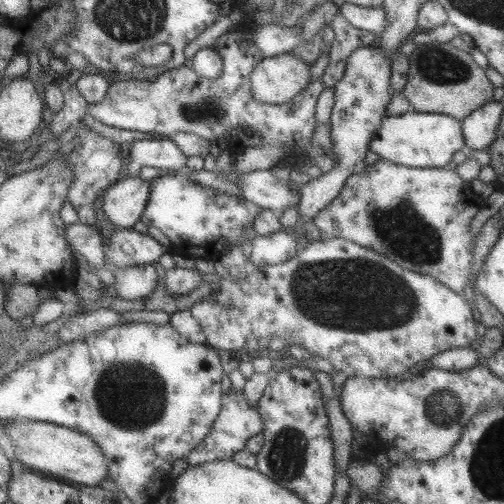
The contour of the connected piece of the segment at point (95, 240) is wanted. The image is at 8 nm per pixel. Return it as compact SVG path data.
M80 221L67 225L66 241L68 241L71 250L80 252L80 255L90 263L90 267L94 267L94 269L105 268L102 236L96 228Z

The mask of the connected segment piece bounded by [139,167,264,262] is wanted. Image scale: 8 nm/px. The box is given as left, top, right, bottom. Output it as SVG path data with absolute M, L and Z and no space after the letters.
M184 167L164 172L149 181L148 202L139 220L148 228L160 229L168 236L172 252L182 257L216 262L240 244L240 240L248 246L258 236L253 222L264 208L242 196L228 196L221 190L202 186L189 177L189 171Z

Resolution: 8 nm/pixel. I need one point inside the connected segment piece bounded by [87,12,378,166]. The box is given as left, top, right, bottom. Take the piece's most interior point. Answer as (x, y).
(180, 100)

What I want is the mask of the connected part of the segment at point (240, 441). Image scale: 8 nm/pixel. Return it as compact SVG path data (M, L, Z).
M232 387L228 393L222 395L220 412L213 422L207 438L202 440L185 458L189 466L218 460L230 460L236 452L245 448L246 441L249 438L262 432L262 430L263 420L257 408L253 408L248 404L246 397L244 397L243 389L235 390Z

